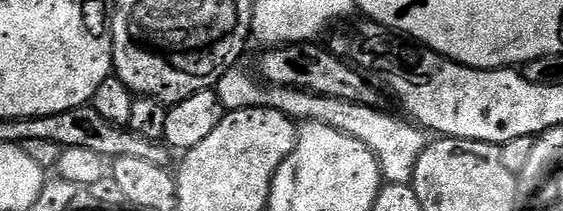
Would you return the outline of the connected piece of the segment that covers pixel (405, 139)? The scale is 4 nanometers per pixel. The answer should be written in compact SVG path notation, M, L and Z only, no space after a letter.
M230 67L220 76L220 82L214 86L214 92L223 103L225 110L264 105L268 109L282 111L300 123L313 121L322 123L326 127L334 127L361 141L376 156L376 162L380 165L380 176L387 184L411 185L414 167L418 167L418 159L426 144L425 130L403 116L391 117L390 114L383 113L382 110L375 109L374 106L364 101L347 101L341 97L327 97L309 93L306 89L288 89L284 85L269 87L240 68Z

